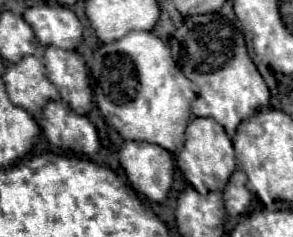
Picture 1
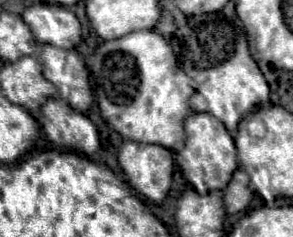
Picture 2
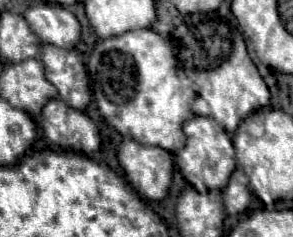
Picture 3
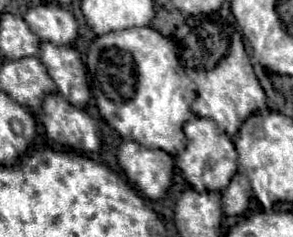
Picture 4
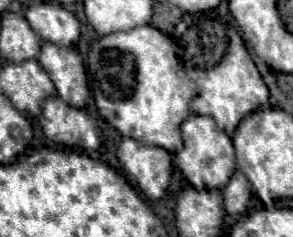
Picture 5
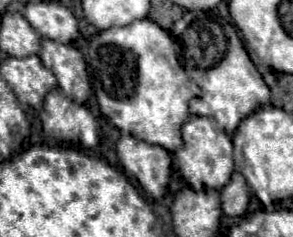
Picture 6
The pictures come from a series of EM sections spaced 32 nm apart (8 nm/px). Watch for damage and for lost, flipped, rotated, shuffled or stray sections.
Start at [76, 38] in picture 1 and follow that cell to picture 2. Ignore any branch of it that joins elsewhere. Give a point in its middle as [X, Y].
[54, 25]

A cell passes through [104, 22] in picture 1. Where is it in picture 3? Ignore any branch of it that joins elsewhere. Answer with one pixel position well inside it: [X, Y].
[118, 0]

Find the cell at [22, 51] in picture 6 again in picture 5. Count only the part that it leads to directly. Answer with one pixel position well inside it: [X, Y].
[16, 41]

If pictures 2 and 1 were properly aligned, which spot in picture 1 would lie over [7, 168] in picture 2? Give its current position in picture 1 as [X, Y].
[3, 170]

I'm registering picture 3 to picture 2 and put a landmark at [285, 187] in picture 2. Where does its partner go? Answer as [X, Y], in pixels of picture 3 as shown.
[284, 189]

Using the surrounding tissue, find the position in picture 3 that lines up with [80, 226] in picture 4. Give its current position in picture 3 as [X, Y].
[81, 226]

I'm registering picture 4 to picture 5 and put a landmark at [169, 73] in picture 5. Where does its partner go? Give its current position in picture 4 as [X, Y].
[170, 72]

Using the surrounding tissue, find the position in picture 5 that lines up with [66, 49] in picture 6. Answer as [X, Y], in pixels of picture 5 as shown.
[66, 53]

